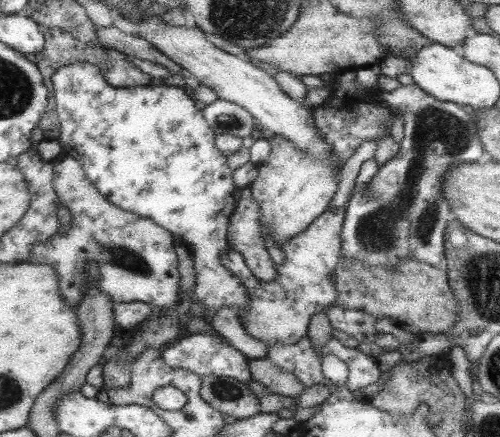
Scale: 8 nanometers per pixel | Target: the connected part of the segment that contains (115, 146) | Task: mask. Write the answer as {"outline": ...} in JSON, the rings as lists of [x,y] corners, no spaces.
{"outline":[[[79,62],[69,66],[59,68],[54,74],[53,83],[55,87],[55,100],[57,102],[56,112],[60,120],[58,141],[62,149],[62,157],[77,159],[85,168],[90,181],[94,183],[98,190],[106,195],[115,206],[122,207],[123,210],[133,211],[143,218],[154,220],[159,226],[166,227],[173,234],[184,237],[192,250],[194,269],[196,271],[196,287],[193,289],[194,301],[199,302],[204,308],[219,309],[222,306],[239,305],[247,309],[250,299],[247,295],[247,286],[237,274],[227,270],[223,266],[222,254],[229,248],[229,218],[236,206],[236,198],[233,198],[233,178],[231,178],[231,168],[227,165],[227,155],[215,148],[215,131],[211,129],[206,120],[205,112],[201,112],[195,104],[195,100],[187,98],[181,87],[168,86],[161,83],[149,86],[135,87],[113,87],[106,82],[105,76],[98,66],[90,63]]]}

